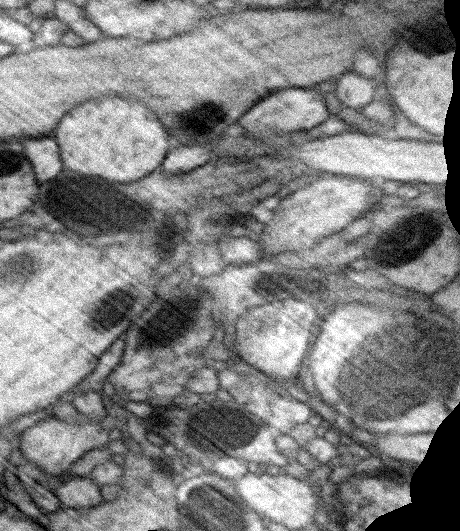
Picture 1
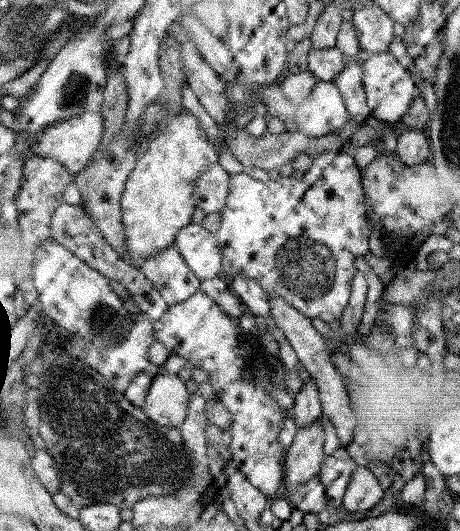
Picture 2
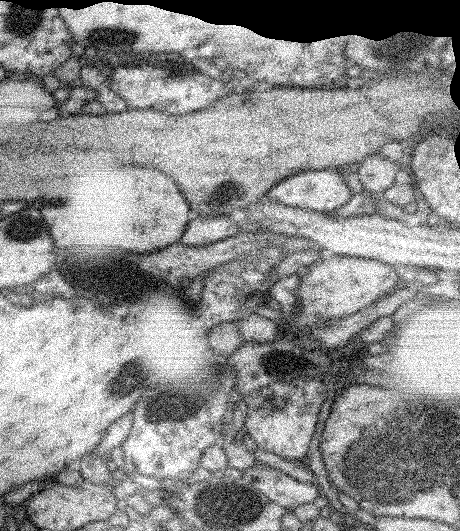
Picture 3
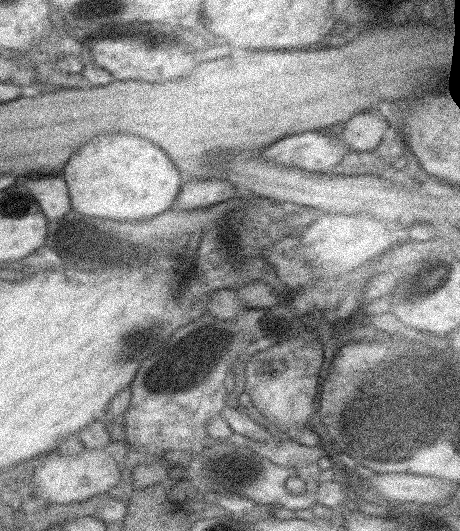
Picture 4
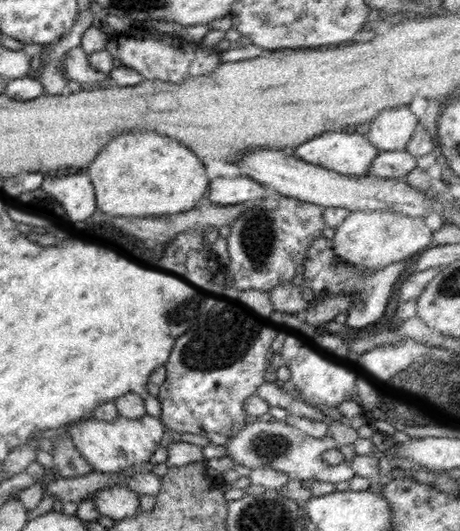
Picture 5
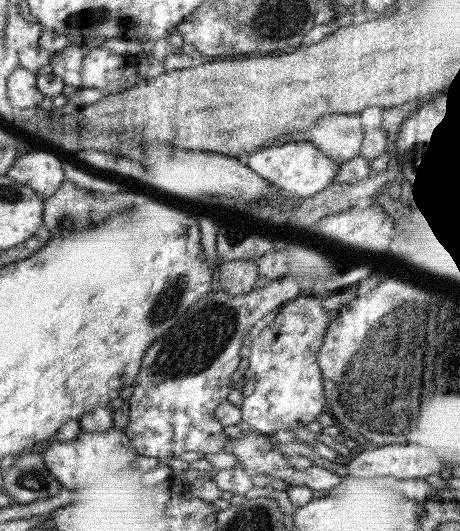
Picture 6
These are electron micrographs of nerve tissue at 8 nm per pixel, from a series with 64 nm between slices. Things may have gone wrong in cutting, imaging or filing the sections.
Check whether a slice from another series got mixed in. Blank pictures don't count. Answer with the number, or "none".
2

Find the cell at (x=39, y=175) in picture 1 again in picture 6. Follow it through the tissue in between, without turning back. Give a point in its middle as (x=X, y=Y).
(x=42, y=170)

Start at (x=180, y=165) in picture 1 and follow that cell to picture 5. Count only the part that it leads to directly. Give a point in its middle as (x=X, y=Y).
(x=224, y=191)

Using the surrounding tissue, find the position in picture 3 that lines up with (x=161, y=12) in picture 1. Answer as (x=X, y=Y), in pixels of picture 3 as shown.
(x=187, y=86)

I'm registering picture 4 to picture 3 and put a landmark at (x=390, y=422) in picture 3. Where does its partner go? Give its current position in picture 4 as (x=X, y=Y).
(x=390, y=380)

